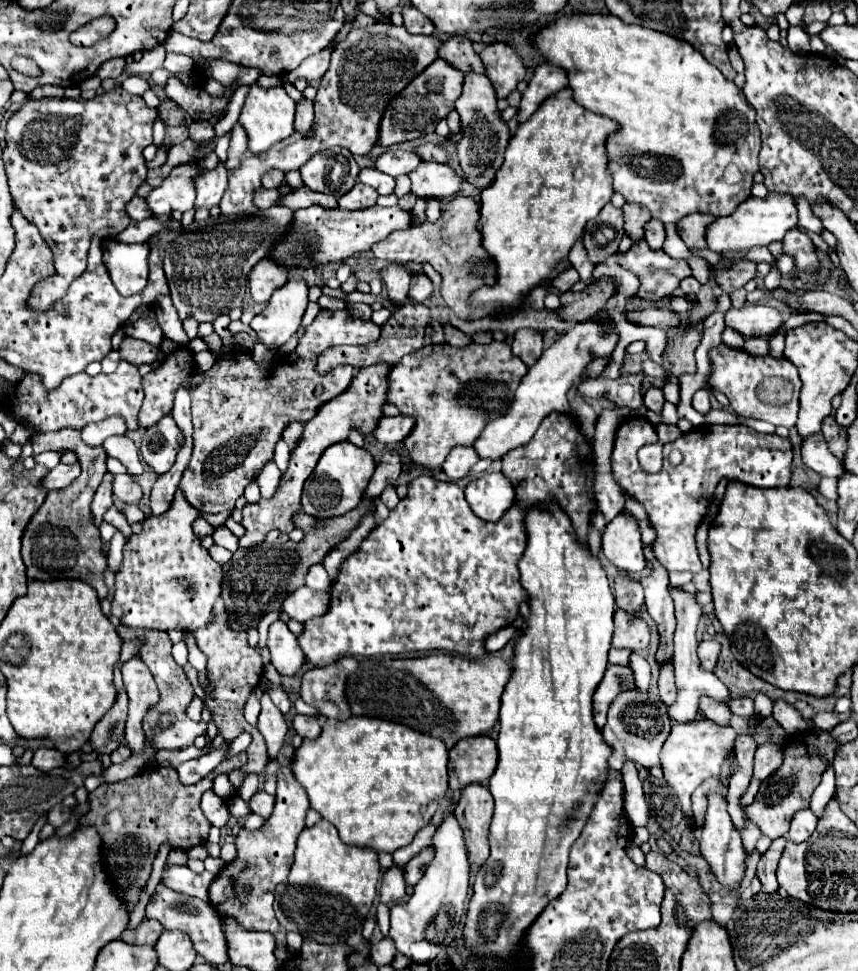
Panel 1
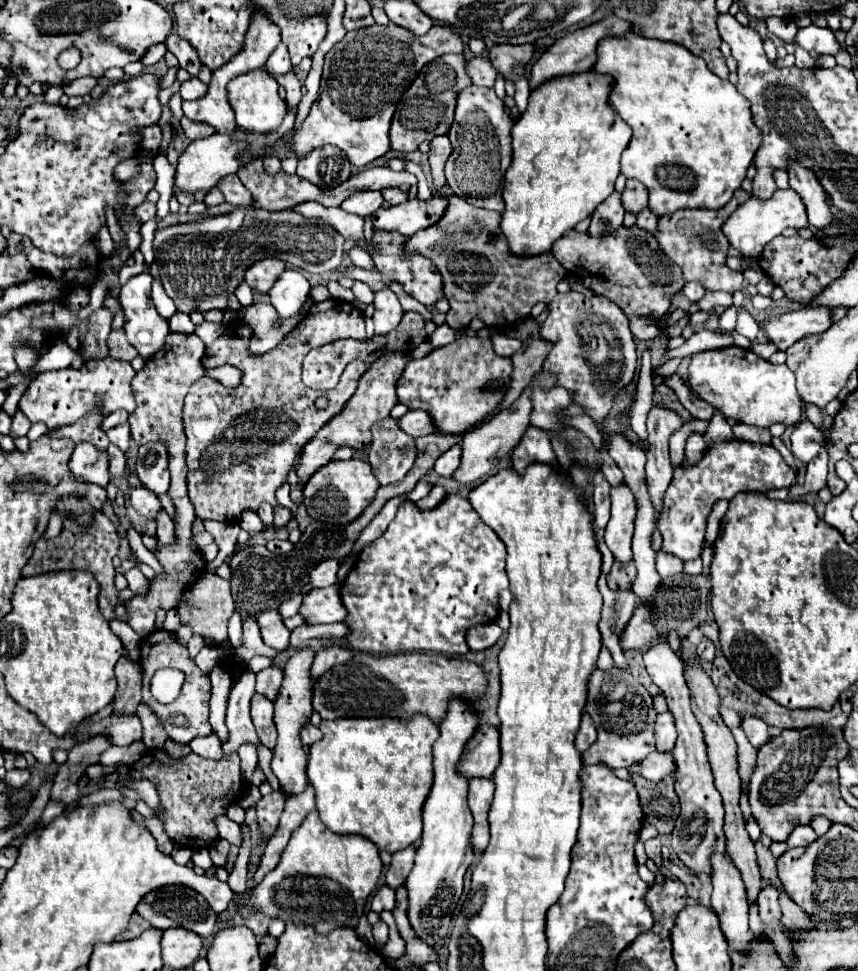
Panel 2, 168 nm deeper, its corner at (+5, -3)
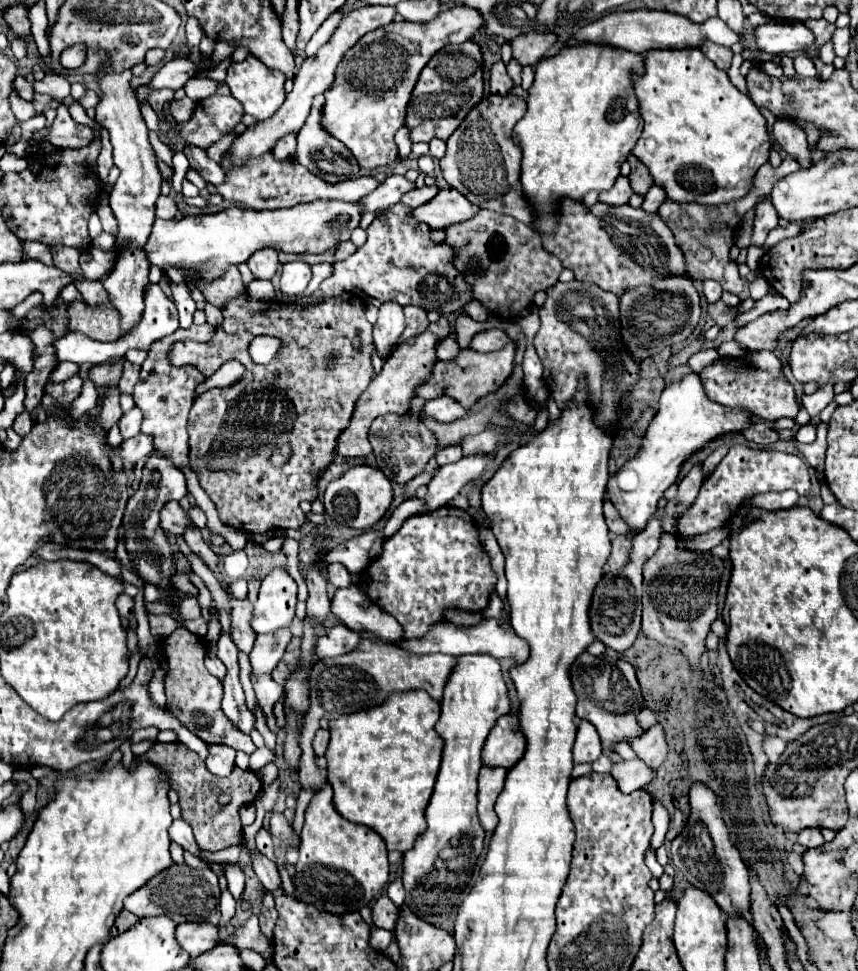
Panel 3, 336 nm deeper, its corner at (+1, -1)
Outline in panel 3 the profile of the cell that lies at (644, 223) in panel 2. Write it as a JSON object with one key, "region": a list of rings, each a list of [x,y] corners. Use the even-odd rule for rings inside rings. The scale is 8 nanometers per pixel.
{"region":[[[652,186],[652,188],[650,188],[650,192],[644,196],[642,210],[644,210],[644,212],[648,212],[648,214],[656,214],[664,198],[666,198],[666,194],[662,192],[662,188],[658,188],[658,186]]]}

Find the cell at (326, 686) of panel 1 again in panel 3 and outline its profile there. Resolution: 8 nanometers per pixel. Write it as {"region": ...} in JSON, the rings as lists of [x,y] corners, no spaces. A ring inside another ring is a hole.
{"region":[[[338,624],[318,640],[316,654],[318,654],[320,660],[332,658],[332,656],[338,656],[338,654],[348,654],[358,646],[358,642],[360,642],[360,636],[356,632]]]}

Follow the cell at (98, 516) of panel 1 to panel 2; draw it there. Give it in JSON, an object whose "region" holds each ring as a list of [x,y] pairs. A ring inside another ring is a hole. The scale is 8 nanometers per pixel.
{"region":[[[110,444],[110,446],[108,446],[108,456],[110,456],[110,472],[112,472],[112,478],[114,478],[114,476],[122,476],[124,468],[126,468],[124,454],[122,454],[114,444]]]}

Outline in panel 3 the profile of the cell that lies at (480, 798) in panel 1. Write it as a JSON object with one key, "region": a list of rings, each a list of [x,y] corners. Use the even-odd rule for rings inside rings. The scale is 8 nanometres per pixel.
{"region":[[[482,766],[478,776],[478,818],[486,834],[494,832],[498,824],[498,816],[494,812],[494,802],[504,788],[506,768],[490,768]]]}

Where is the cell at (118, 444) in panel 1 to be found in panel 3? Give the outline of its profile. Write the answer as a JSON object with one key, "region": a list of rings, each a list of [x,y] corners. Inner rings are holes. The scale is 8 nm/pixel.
{"region":[[[134,406],[130,412],[122,414],[118,426],[120,426],[120,436],[126,440],[126,438],[132,438],[132,436],[138,436],[140,432],[140,424],[142,424],[142,412],[138,412],[138,408]]]}

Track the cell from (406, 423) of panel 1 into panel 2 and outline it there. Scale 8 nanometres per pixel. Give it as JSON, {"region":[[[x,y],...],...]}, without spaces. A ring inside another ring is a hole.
{"region":[[[408,410],[408,414],[400,418],[400,428],[412,438],[428,436],[434,432],[432,418],[426,414],[426,410]]]}

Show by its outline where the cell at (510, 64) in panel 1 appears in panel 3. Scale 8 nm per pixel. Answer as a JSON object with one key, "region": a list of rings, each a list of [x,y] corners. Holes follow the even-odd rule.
{"region":[[[544,32],[544,34],[522,34],[510,40],[512,46],[512,58],[520,66],[536,66],[544,54],[554,46],[556,34]]]}

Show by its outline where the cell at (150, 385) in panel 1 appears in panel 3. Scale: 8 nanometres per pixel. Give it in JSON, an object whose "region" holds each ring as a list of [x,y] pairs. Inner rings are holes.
{"region":[[[192,324],[190,328],[178,328],[174,334],[156,340],[148,352],[146,362],[142,364],[140,370],[140,380],[134,386],[134,402],[142,410],[144,420],[142,420],[142,432],[152,436],[154,450],[160,452],[164,458],[168,458],[174,466],[186,466],[188,464],[188,432],[186,432],[186,422],[188,422],[188,412],[192,406],[192,400],[196,396],[196,388],[206,380],[206,376],[192,364],[176,368],[170,362],[170,350],[178,340],[196,340],[196,342],[208,342],[214,336],[214,326],[202,324],[196,326]]]}

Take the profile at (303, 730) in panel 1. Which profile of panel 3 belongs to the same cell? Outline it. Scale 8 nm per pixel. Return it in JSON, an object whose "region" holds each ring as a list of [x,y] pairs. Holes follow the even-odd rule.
{"region":[[[318,730],[316,732],[316,736],[314,736],[314,740],[312,740],[312,746],[314,746],[314,752],[318,754],[318,756],[322,756],[324,752],[326,752],[326,746],[328,746],[328,730]]]}

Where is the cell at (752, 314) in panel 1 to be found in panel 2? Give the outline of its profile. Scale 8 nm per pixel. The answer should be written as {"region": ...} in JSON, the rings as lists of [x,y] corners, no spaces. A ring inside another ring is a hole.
{"region":[[[800,308],[796,312],[774,316],[764,322],[768,340],[774,342],[780,350],[786,350],[802,336],[820,334],[830,326],[832,326],[832,318],[828,308]]]}

